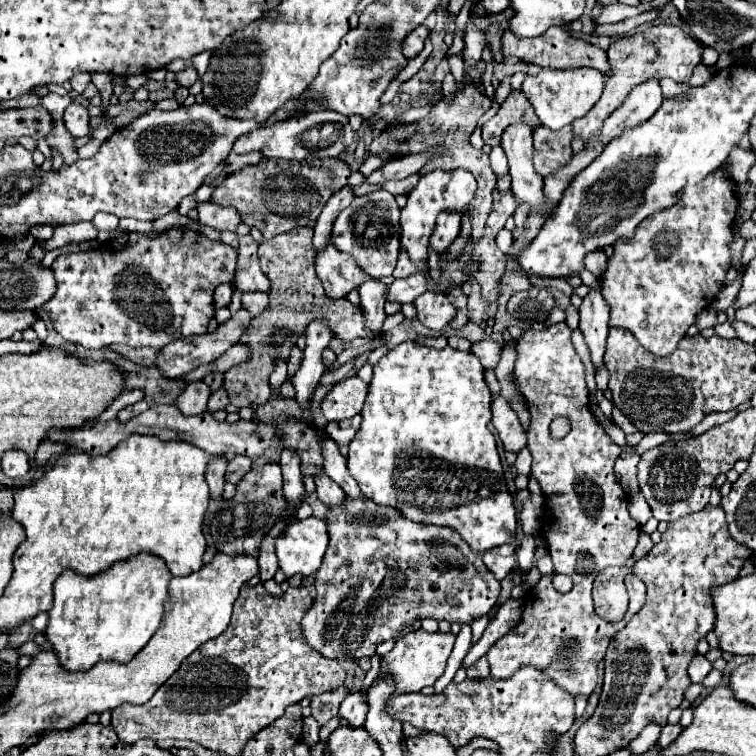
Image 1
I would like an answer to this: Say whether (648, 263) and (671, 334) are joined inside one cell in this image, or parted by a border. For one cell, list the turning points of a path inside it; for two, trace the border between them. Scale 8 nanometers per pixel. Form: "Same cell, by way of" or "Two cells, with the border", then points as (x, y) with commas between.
Same cell, by way of (649, 283), (666, 307)

